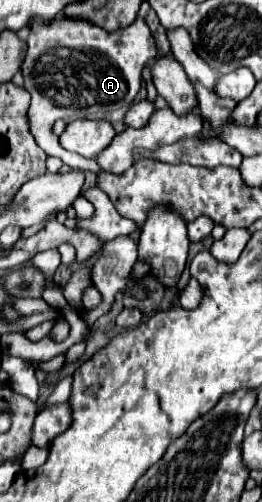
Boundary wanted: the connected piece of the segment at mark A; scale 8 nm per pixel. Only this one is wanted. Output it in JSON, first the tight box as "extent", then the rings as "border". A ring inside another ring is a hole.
{"extent":[22,16,156,172],"border":[[[60,16],[52,22],[32,20],[26,44],[28,52],[22,62],[22,76],[24,88],[32,94],[28,114],[36,142],[48,152],[48,156],[58,156],[74,170],[100,172],[100,166],[94,160],[86,160],[58,148],[58,136],[52,134],[52,124],[56,120],[68,122],[72,118],[84,118],[98,112],[130,108],[140,92],[144,64],[150,58],[156,58],[156,44],[150,28],[144,20],[136,18],[128,28],[108,32],[88,20]]]}

